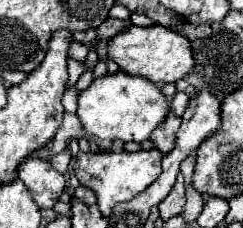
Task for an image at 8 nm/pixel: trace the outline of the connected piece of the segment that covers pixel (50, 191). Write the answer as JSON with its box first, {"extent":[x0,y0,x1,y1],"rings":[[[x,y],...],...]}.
{"extent":[19,158,65,208],"rings":[[[43,158],[23,160],[19,166],[19,180],[31,190],[31,196],[39,208],[53,208],[65,188],[63,174],[59,174],[51,162]]]}

